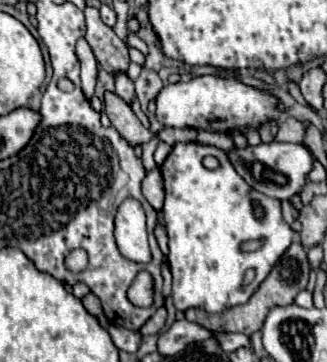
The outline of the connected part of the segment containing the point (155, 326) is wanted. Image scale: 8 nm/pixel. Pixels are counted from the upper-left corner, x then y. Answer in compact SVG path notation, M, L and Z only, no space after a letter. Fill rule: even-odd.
M162 306L162 308L158 308L158 312L138 330L142 336L150 336L150 334L158 334L160 330L162 330L162 326L164 326L164 322L167 319L167 310Z

